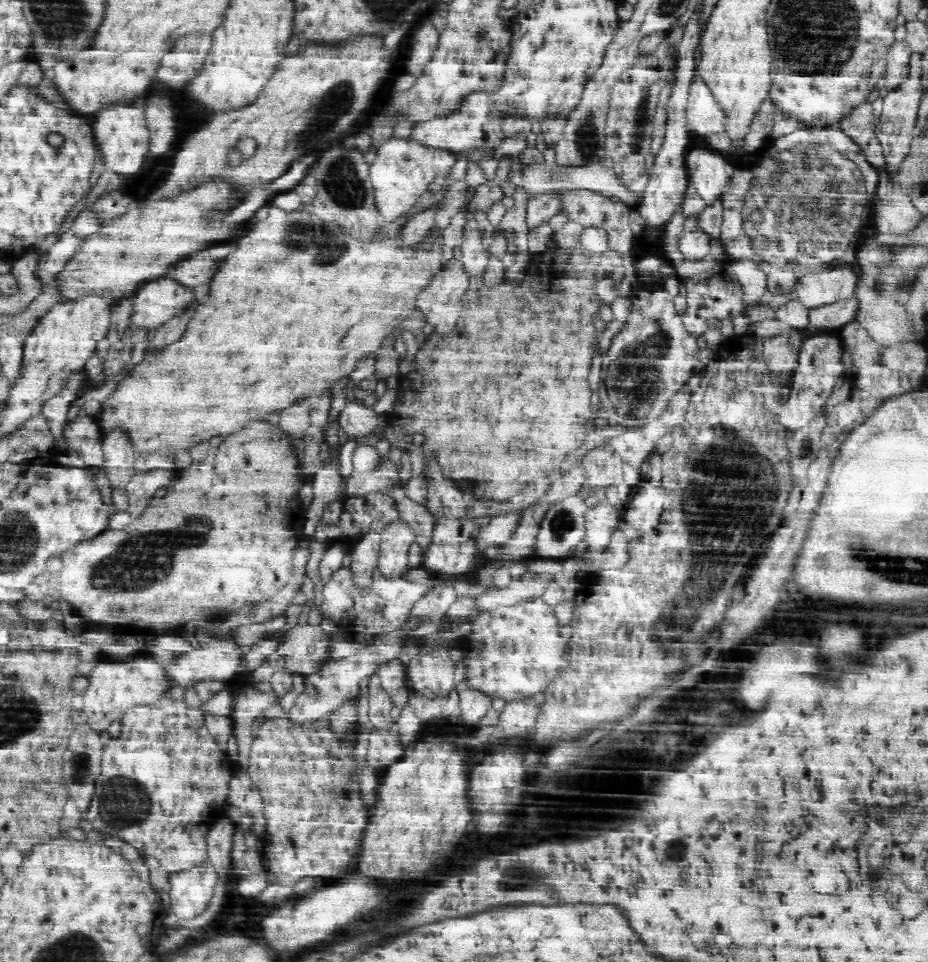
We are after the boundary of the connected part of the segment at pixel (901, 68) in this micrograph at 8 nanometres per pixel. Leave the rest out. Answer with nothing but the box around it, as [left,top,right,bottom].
[881,34,910,91]

